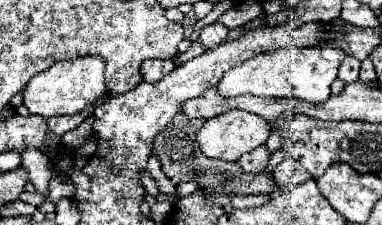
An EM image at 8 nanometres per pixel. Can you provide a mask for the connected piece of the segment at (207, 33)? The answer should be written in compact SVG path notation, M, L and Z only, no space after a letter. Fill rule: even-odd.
M210 24L210 26L202 28L202 32L200 32L200 40L208 50L218 48L226 40L226 36L228 36L228 30L222 24Z

